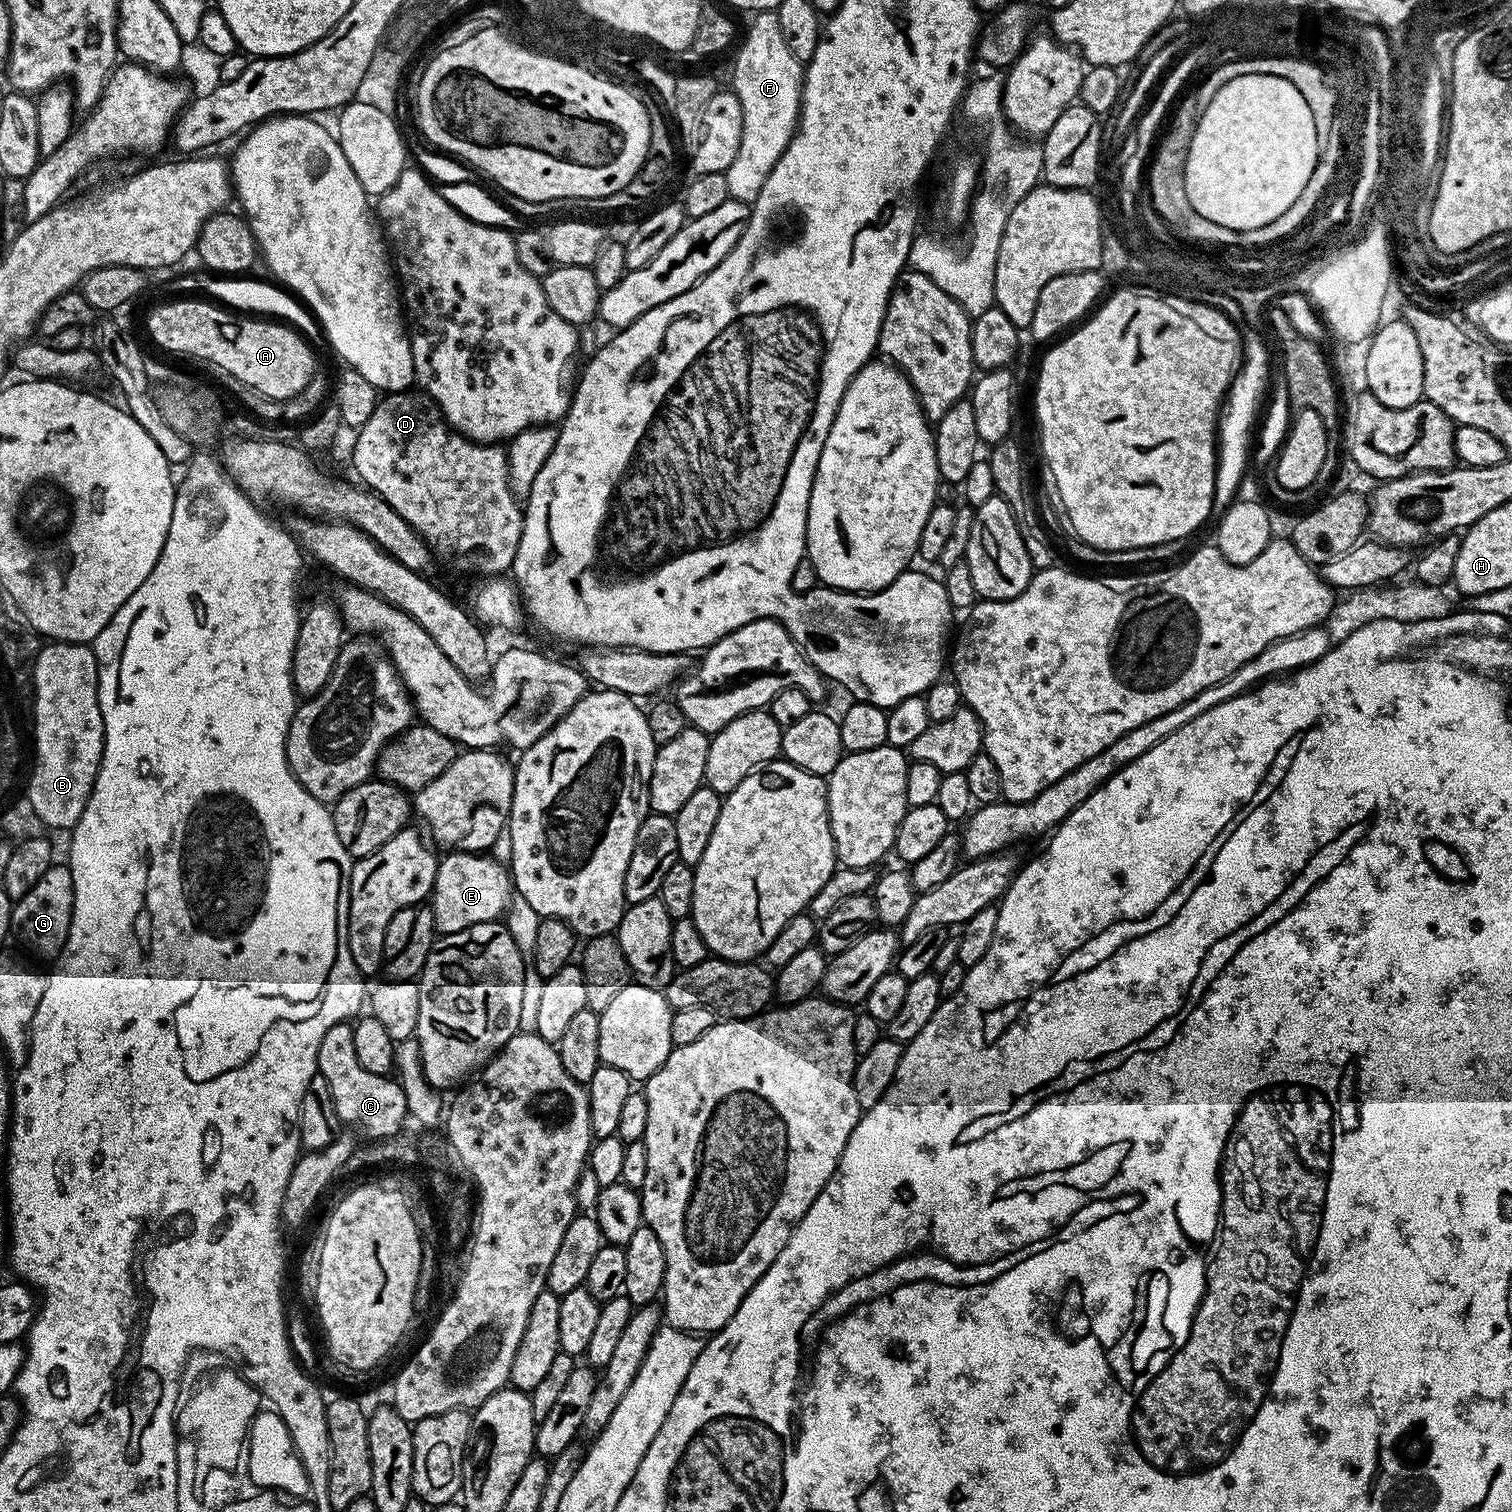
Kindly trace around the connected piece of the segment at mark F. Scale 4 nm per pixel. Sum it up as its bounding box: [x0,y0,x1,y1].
[724,11,804,205]

